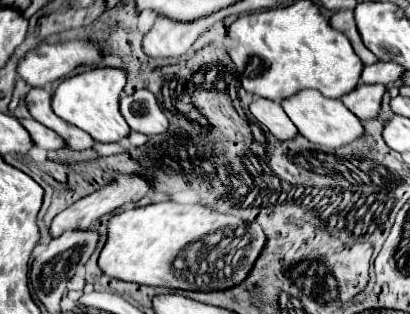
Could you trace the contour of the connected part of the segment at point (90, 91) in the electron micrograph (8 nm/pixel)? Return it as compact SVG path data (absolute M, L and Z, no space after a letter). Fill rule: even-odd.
M94 68L84 74L64 78L52 96L52 110L66 122L88 132L96 142L118 142L130 134L130 126L120 114L120 94L126 72L118 68Z

